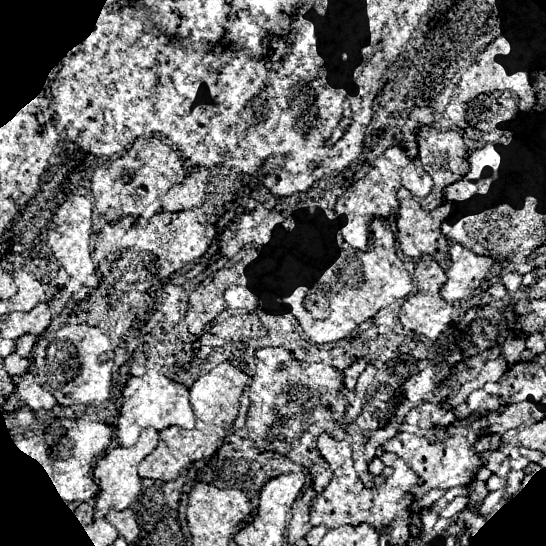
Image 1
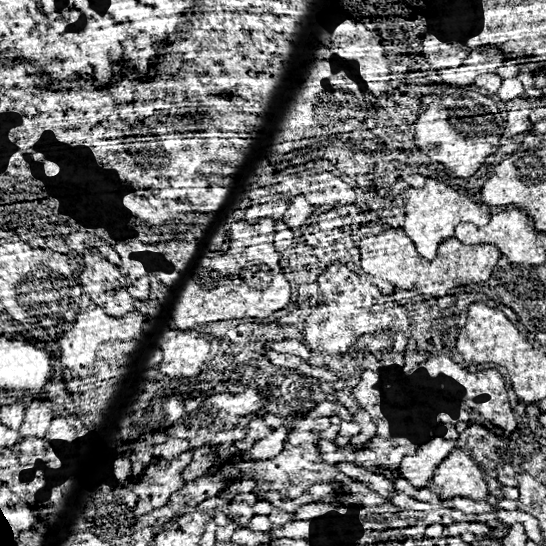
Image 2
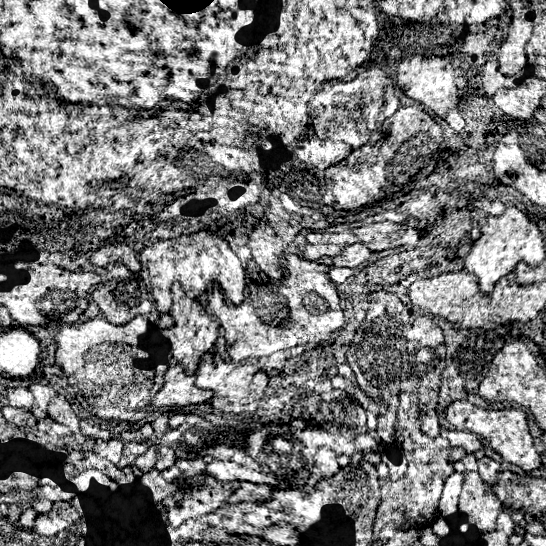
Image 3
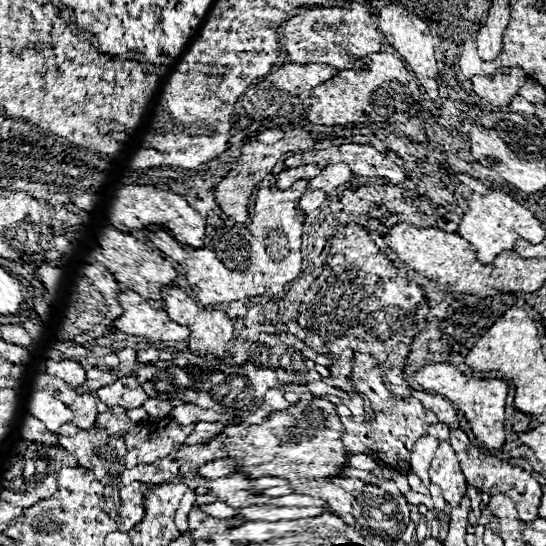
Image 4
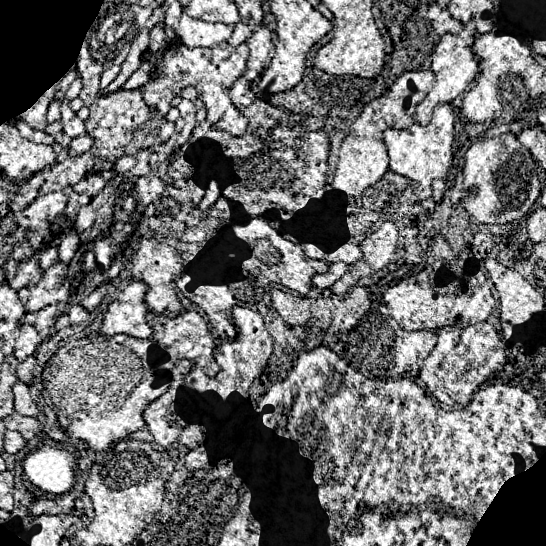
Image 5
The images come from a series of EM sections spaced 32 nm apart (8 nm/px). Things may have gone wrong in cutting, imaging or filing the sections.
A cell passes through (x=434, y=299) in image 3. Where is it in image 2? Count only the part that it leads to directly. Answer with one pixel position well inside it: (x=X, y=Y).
(x=394, y=257)

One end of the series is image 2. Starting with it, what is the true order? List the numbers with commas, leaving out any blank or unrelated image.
2, 1, 5, 4, 3

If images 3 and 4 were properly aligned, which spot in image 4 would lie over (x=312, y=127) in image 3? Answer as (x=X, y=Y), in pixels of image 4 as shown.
(x=288, y=54)

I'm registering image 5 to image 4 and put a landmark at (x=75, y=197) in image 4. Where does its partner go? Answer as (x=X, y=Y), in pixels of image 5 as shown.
(x=190, y=470)

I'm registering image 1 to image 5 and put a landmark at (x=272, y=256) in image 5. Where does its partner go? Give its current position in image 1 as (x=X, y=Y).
(x=313, y=299)

